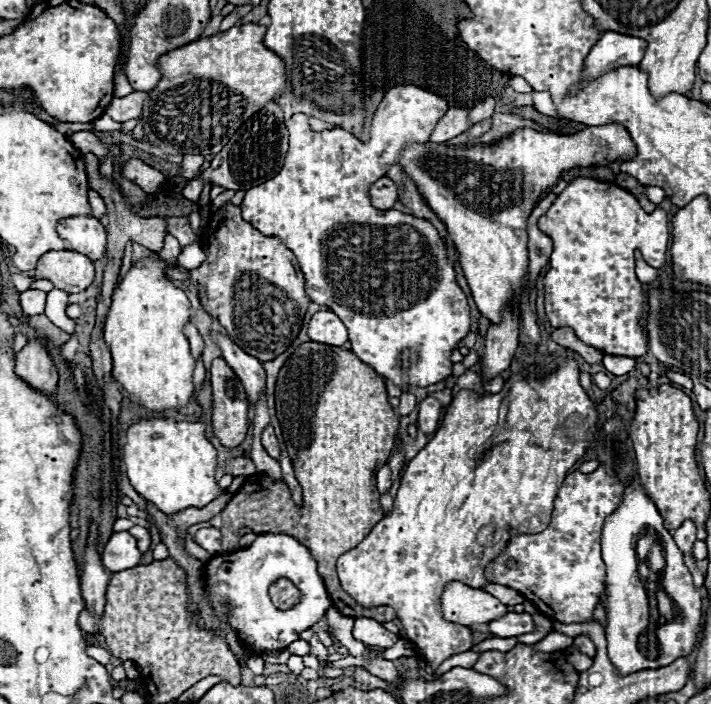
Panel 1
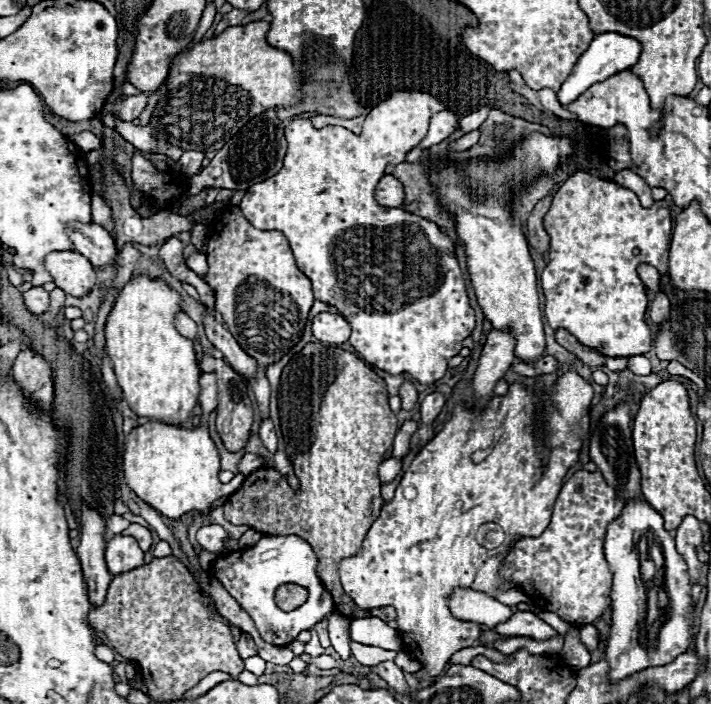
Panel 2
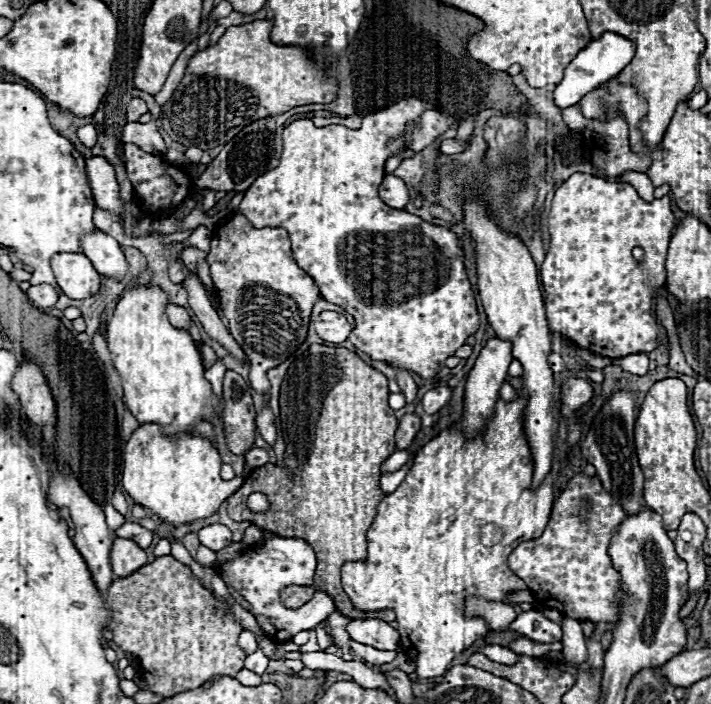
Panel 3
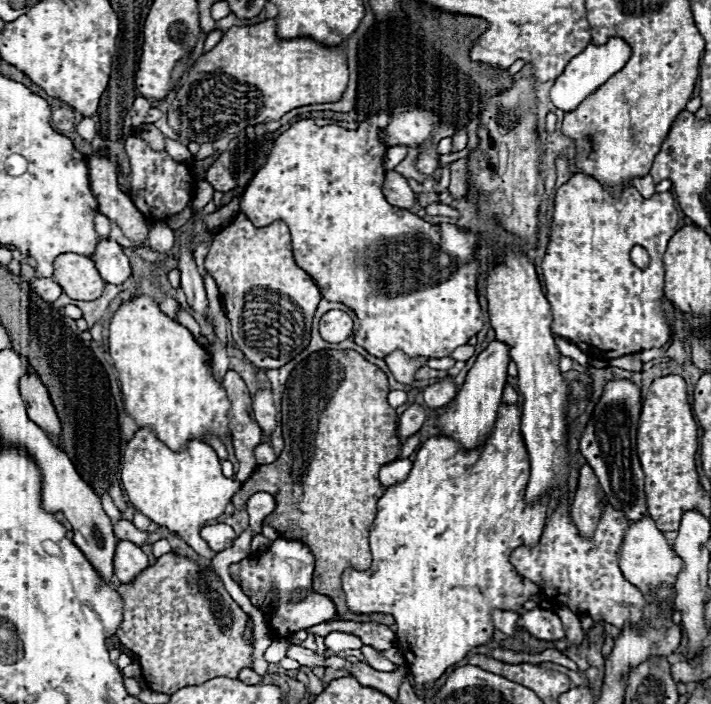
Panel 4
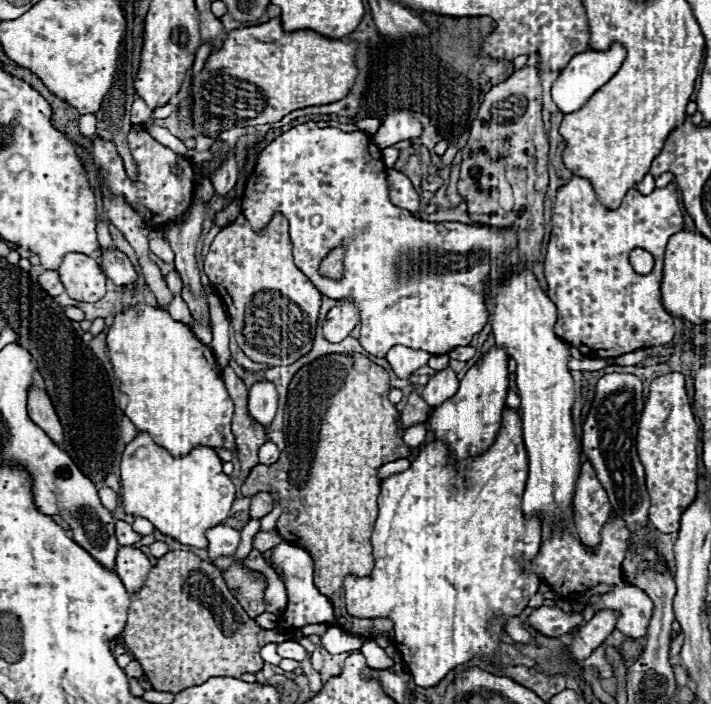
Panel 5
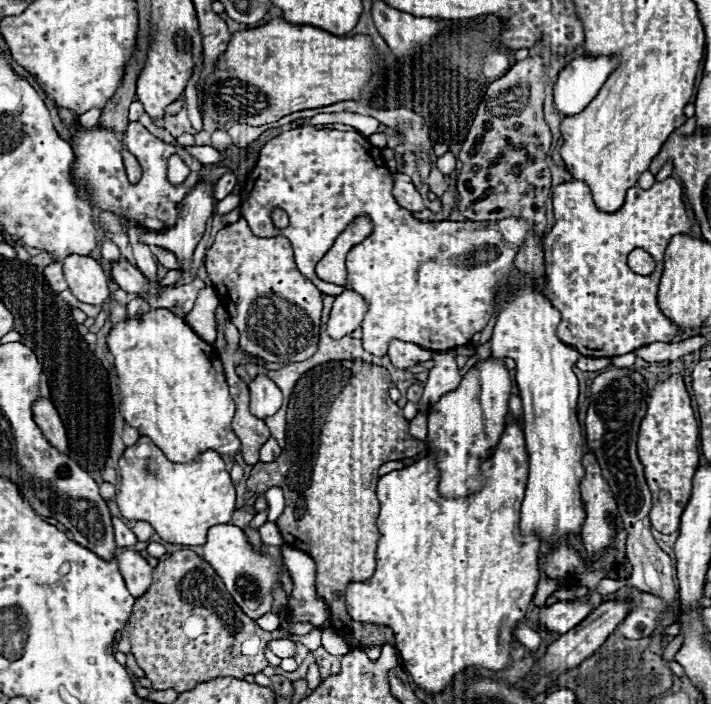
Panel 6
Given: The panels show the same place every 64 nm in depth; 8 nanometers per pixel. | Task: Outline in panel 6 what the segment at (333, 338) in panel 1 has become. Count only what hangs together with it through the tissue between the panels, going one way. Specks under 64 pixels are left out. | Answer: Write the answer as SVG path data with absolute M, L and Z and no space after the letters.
M346 290L344 294L336 296L336 302L330 310L330 318L326 322L326 332L330 338L342 338L350 332L354 332L366 314L366 304L362 296L358 296L352 290Z

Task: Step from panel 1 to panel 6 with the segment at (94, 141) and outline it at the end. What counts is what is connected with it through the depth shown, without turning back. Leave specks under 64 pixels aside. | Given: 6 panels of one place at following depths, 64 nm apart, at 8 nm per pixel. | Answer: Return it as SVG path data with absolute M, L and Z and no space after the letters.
M92 108L92 110L84 112L84 114L78 118L78 122L80 122L82 128L88 128L88 130L90 130L90 128L96 128L98 118L100 118L100 110L98 110L98 108Z

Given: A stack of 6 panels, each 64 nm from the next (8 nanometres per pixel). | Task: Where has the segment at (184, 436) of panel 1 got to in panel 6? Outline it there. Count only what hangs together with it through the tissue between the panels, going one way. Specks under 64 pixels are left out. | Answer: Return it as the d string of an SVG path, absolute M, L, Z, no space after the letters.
M140 436L136 444L128 446L126 452L120 458L120 492L116 496L116 502L120 506L120 512L128 520L146 520L152 524L156 534L170 542L170 544L182 544L182 546L204 546L208 528L216 524L224 524L232 518L234 504L236 504L236 492L230 480L230 474L224 470L224 460L218 452L206 450L202 456L188 464L176 464L170 462L164 452L152 444L148 436Z

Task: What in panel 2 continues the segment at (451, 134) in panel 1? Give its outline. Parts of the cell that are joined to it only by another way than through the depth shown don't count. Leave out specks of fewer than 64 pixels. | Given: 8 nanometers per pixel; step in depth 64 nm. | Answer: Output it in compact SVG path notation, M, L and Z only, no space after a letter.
M444 110L434 114L434 118L430 120L430 130L426 134L426 138L418 144L418 148L430 148L434 144L444 142L450 134L454 134L456 130L460 130L460 114L454 114L452 110Z

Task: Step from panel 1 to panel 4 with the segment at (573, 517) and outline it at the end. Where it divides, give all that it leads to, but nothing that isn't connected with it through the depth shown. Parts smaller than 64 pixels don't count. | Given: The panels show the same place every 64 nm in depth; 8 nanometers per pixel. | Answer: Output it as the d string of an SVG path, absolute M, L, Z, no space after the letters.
M574 490L560 498L560 504L546 522L544 534L536 546L520 546L512 552L512 566L522 578L534 582L552 606L568 606L576 614L590 614L594 622L608 622L616 628L624 628L626 622L640 624L646 600L622 578L618 568L618 546L622 544L622 536L630 520L624 518L620 510L612 508L606 498L602 498L604 514L600 516L596 534L592 538L584 538L576 530L576 524L570 516L572 498Z

